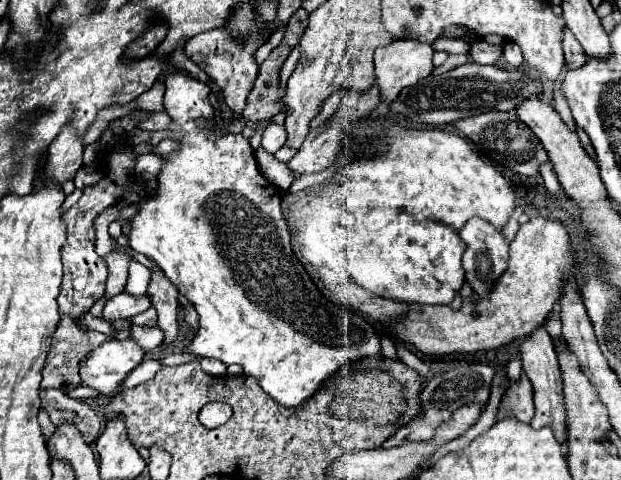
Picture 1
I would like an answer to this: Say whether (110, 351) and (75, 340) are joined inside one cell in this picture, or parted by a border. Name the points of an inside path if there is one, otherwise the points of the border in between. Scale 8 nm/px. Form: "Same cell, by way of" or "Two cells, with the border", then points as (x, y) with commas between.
Two cells, with the border (82, 385), (82, 380), (79, 374), (80, 363), (95, 348), (98, 348), (99, 346), (101, 346), (101, 344), (104, 344), (106, 341)

